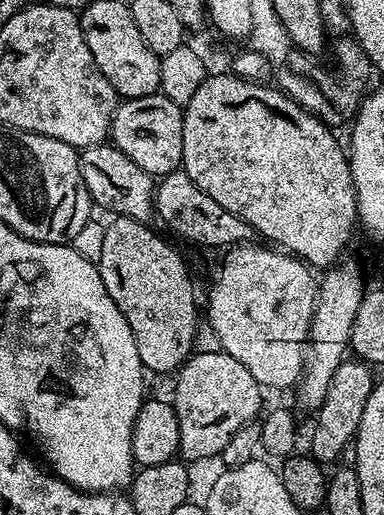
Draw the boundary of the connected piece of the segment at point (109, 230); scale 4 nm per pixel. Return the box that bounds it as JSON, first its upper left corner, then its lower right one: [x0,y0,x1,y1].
[95,216,199,373]

